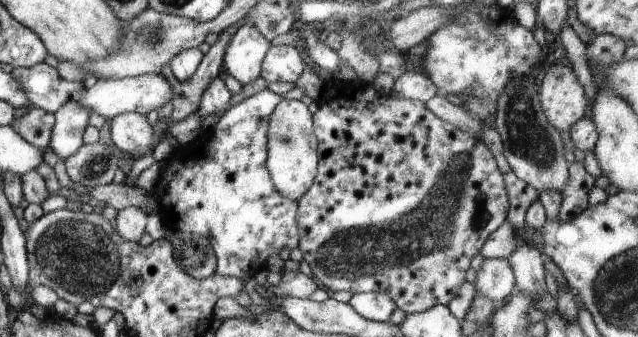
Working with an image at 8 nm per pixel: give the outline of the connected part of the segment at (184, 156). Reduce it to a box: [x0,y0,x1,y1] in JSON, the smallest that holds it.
[159,89,299,281]

